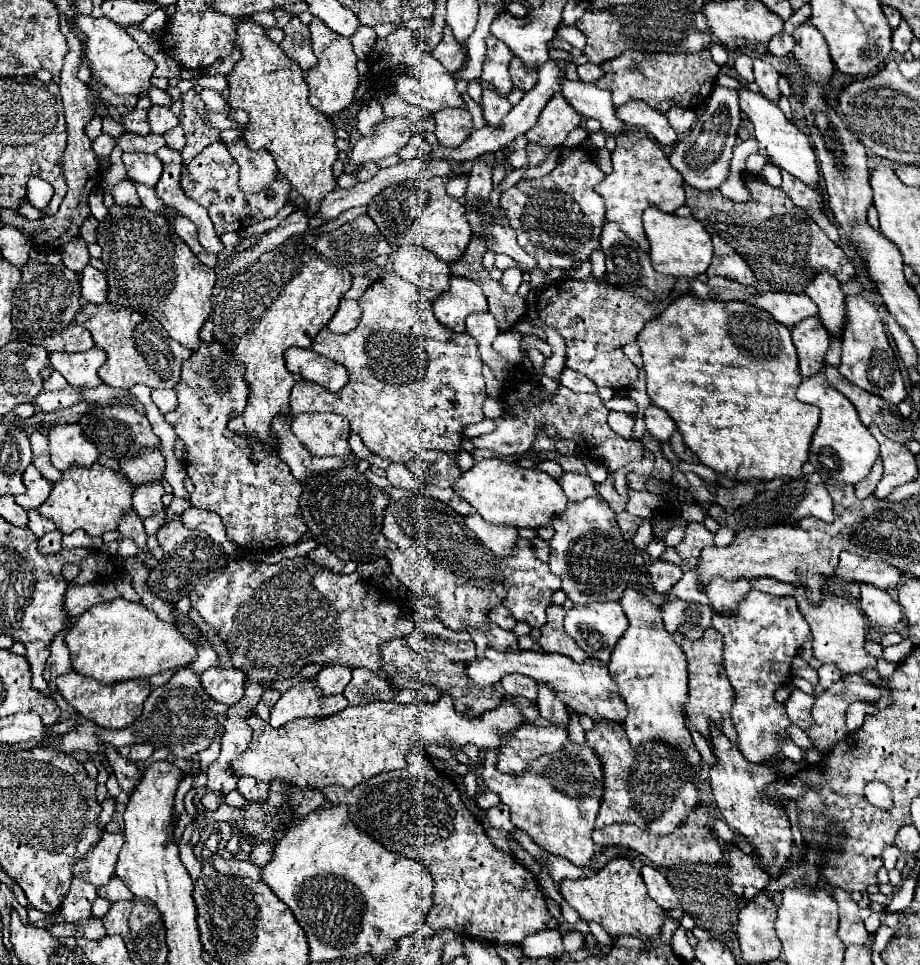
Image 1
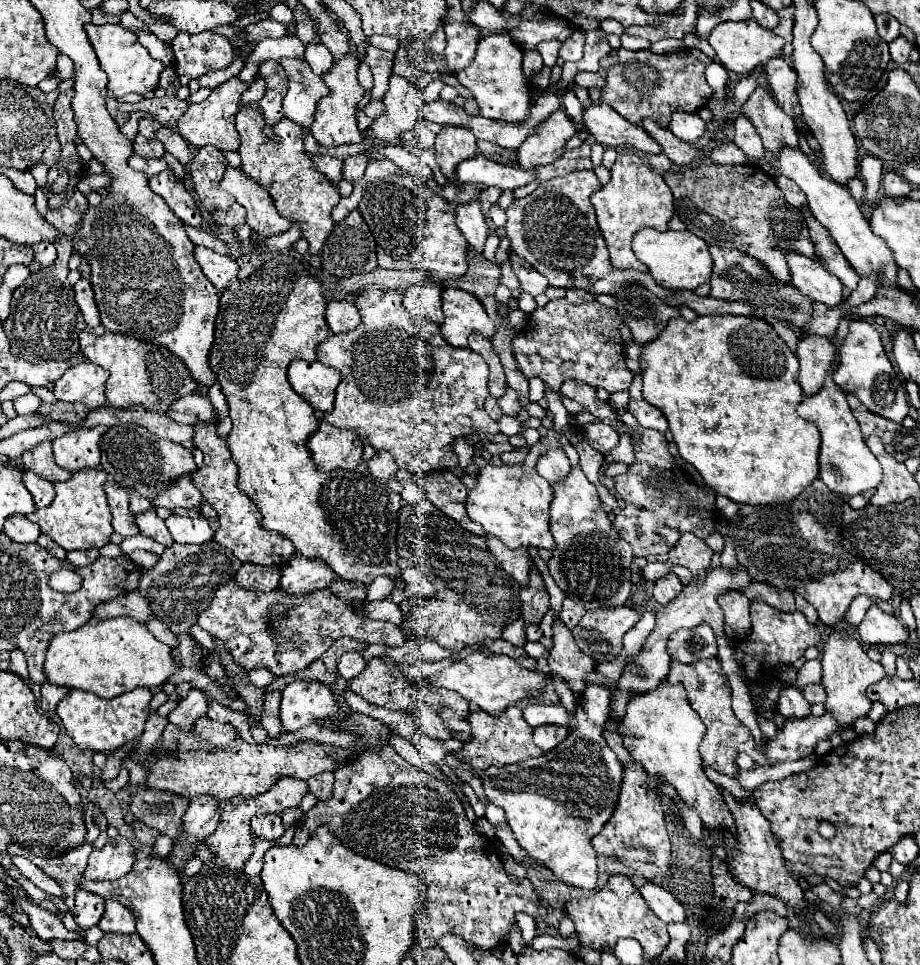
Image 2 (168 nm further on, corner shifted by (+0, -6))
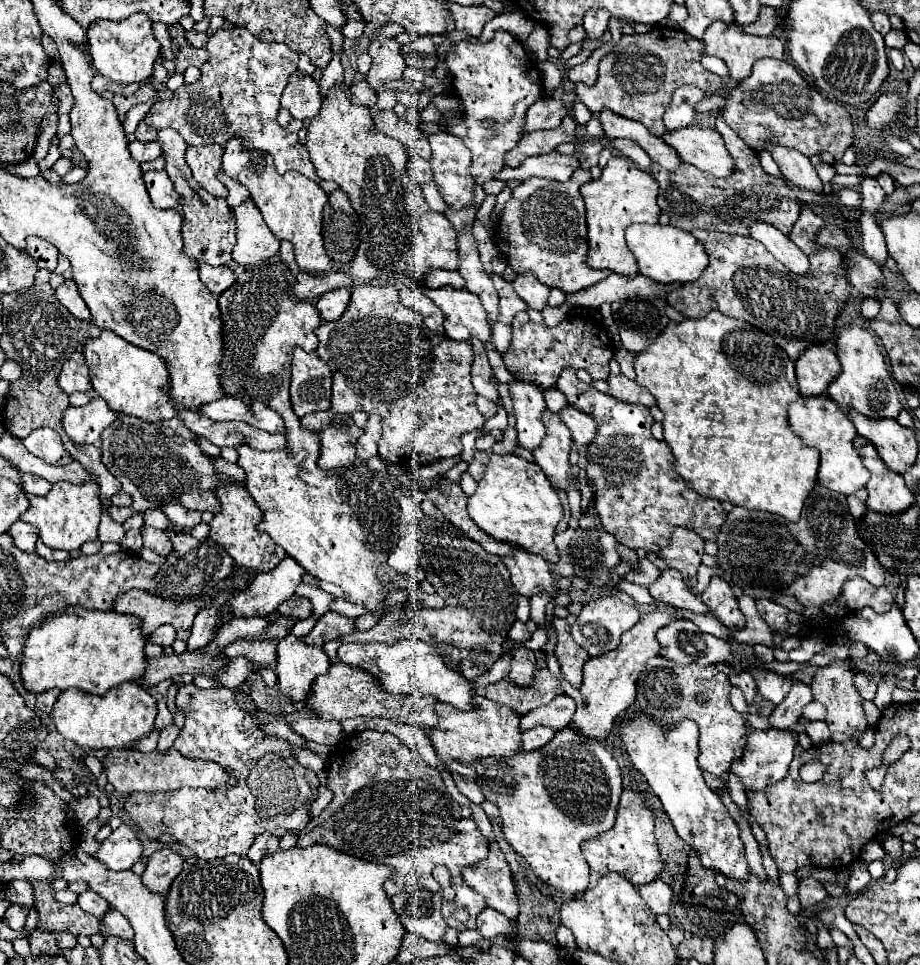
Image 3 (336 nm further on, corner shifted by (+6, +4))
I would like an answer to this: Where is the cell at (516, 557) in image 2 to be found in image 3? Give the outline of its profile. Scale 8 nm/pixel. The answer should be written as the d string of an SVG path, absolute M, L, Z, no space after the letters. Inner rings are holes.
M518 547L518 549L514 549L512 555L504 555L502 561L508 567L510 579L520 595L532 597L532 595L540 593L540 589L546 589L548 595L552 595L552 597L558 595L552 571L548 567L550 563L544 561L542 557Z

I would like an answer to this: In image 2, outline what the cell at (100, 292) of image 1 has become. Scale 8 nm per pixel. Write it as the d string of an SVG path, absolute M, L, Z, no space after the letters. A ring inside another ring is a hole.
M80 279L76 285L74 285L74 299L82 311L82 317L86 321L88 327L98 327L100 325L100 313L96 309L96 303L94 303L94 293L92 293L92 287L90 287L90 281L88 279Z

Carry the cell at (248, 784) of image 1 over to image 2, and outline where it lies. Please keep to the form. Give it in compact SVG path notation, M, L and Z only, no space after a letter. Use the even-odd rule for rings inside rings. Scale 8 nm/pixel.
M264 815L264 817L254 817L252 819L252 833L260 839L276 841L284 835L284 825L278 815Z

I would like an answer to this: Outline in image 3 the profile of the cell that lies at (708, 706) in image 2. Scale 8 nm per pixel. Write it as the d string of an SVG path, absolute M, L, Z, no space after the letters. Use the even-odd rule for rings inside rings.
M656 657L646 663L642 677L638 677L636 685L636 703L634 707L654 717L658 723L670 727L682 719L694 719L700 725L700 757L698 765L722 777L728 773L734 759L742 757L746 745L746 719L730 705L728 693L732 691L732 683L728 675L718 671L716 667L700 667L700 665L680 665L676 661Z

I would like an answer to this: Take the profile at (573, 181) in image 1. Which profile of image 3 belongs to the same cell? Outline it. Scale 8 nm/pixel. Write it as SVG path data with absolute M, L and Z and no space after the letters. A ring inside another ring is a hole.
M578 167L566 183L530 177L512 191L512 197L506 201L500 217L496 243L516 273L530 269L540 283L558 287L568 295L612 275L612 271L594 271L586 263L588 233L580 185L588 183L590 179L590 171Z

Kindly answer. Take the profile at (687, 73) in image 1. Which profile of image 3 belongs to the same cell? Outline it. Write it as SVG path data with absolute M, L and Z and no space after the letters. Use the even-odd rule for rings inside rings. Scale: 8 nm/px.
M654 27L650 33L634 33L622 35L620 43L614 45L612 53L602 57L600 61L600 77L596 85L574 87L578 99L592 111L600 113L602 109L610 109L626 119L634 119L644 123L650 133L662 135L666 131L662 123L662 115L672 101L676 89L684 85L694 85L704 93L718 93L722 89L722 77L706 71L700 65L700 55L704 51L704 43L690 37L684 31Z

